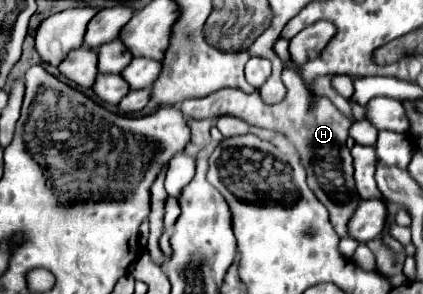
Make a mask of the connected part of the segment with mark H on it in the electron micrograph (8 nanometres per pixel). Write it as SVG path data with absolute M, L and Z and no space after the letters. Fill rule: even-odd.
M286 68L282 72L282 80L288 88L288 94L276 106L264 104L260 100L258 92L246 94L236 88L222 88L206 98L184 100L180 110L186 116L196 118L196 120L218 118L222 114L234 114L252 126L282 132L296 146L296 150L302 158L302 166L306 166L306 172L308 172L308 184L310 184L312 192L318 196L318 200L328 208L330 222L334 224L334 230L338 232L340 238L346 238L348 236L348 222L358 206L358 192L354 188L354 178L352 178L352 174L354 174L352 156L348 154L348 148L346 148L348 130L352 126L352 120L348 120L342 112L338 112L328 98L318 100L316 108L310 110L308 102L310 102L312 94L304 88L300 76L294 70Z

